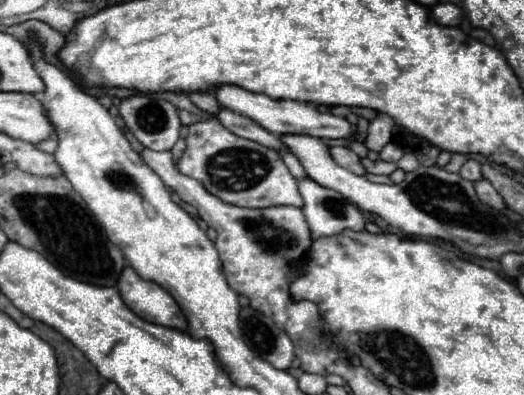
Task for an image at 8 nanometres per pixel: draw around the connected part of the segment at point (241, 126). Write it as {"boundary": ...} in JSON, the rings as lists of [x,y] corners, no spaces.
{"boundary":[[[223,108],[223,110],[219,110],[219,112],[215,114],[215,118],[217,118],[229,132],[233,132],[233,134],[237,134],[237,136],[241,136],[241,138],[259,142],[259,144],[269,146],[269,148],[273,148],[273,150],[277,148],[279,152],[287,152],[287,146],[279,140],[279,136],[263,130],[263,128],[257,126],[253,120],[241,116],[241,114],[235,114],[235,112]]]}

